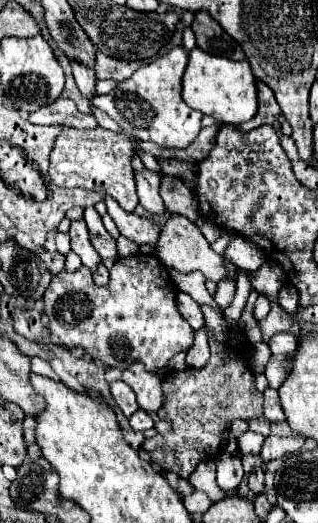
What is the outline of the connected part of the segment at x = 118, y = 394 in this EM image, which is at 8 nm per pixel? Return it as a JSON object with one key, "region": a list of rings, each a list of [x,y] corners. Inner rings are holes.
{"region":[[[123,381],[111,383],[111,393],[113,393],[113,399],[115,399],[115,403],[119,405],[119,409],[123,411],[125,417],[131,417],[139,409],[135,393],[133,393],[133,389],[129,389],[127,383],[123,383]]]}

